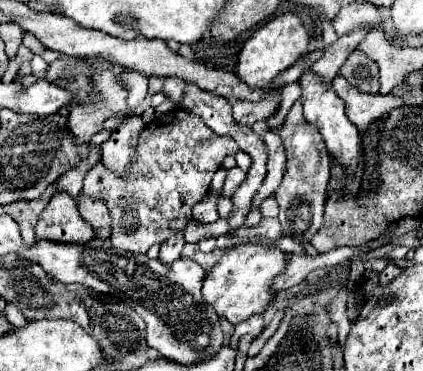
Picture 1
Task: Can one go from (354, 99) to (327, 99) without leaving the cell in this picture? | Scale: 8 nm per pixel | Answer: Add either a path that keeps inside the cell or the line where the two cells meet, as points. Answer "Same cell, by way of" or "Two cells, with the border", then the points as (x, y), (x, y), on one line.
Two cells, with the border (332, 83), (333, 90), (345, 103), (347, 118), (355, 126), (358, 126), (360, 130)

